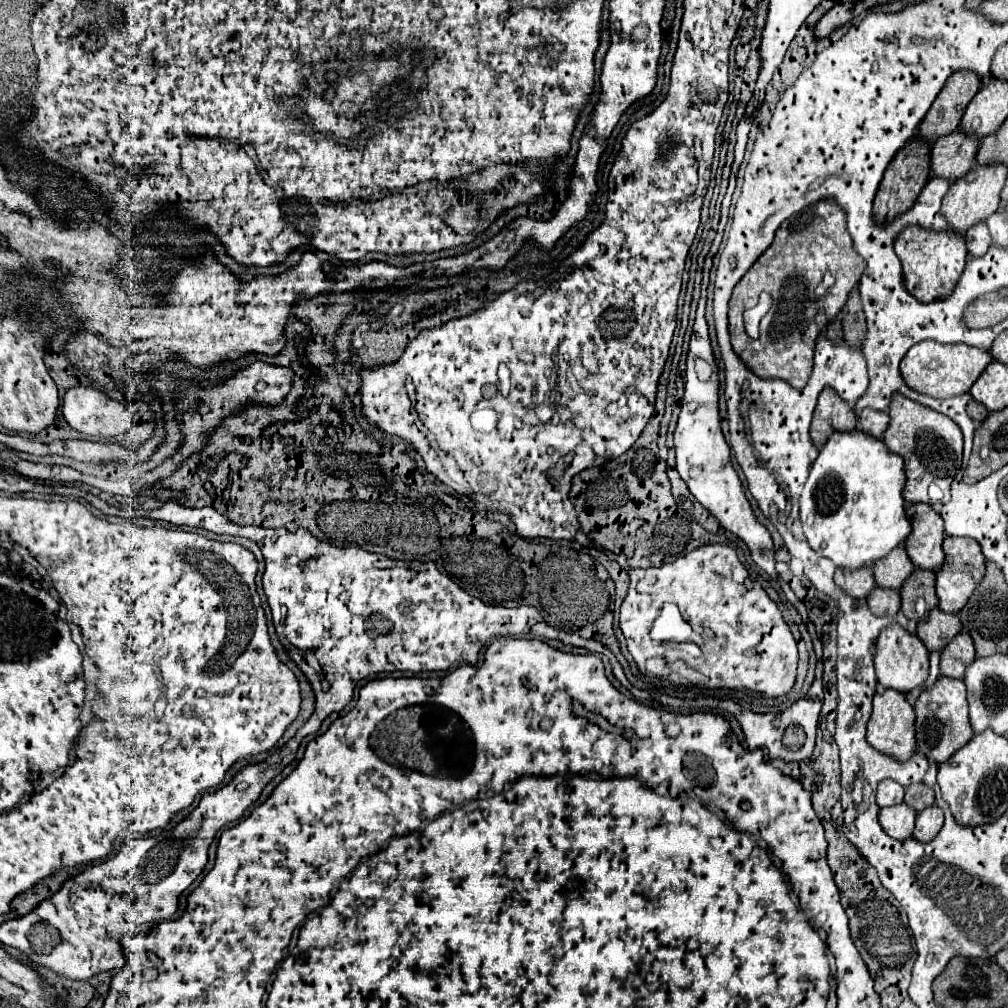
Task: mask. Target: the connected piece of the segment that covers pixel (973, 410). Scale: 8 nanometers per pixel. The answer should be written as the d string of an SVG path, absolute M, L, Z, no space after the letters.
M971 400L969 404L967 404L967 414L973 418L973 420L977 420L977 422L981 422L981 420L985 420L987 418L987 410L977 402L977 400Z

